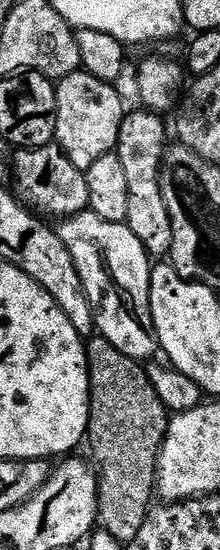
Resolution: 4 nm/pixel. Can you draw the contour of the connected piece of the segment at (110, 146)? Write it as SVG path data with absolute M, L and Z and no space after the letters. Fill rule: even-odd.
M78 70L56 81L57 135L55 143L65 151L67 158L83 174L99 158L114 151L123 135L121 123L125 120L125 104L114 85L95 78L89 72Z

